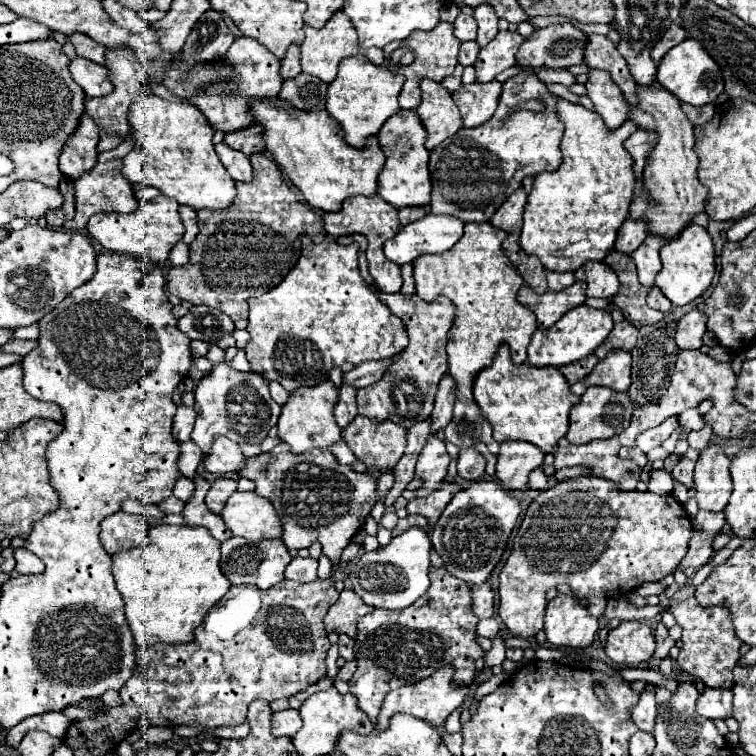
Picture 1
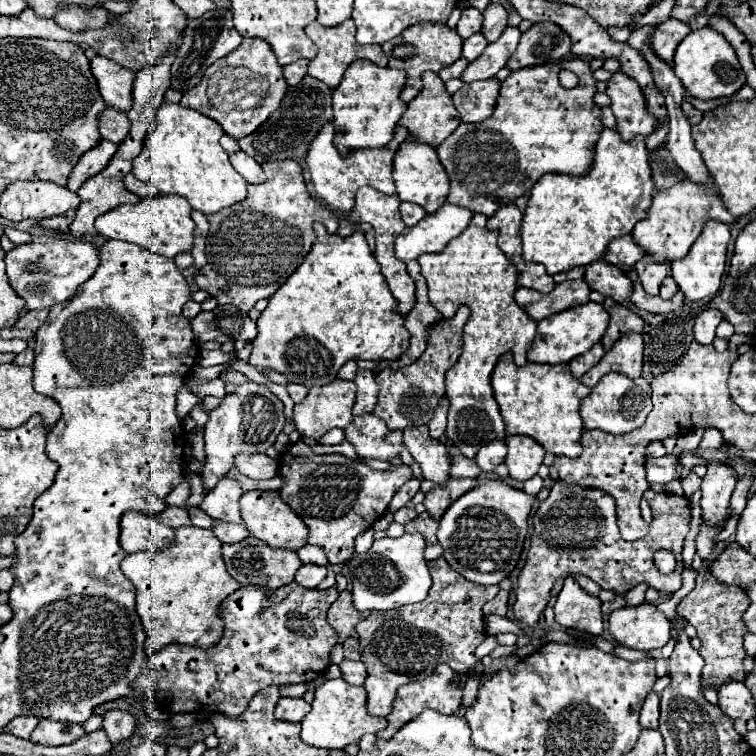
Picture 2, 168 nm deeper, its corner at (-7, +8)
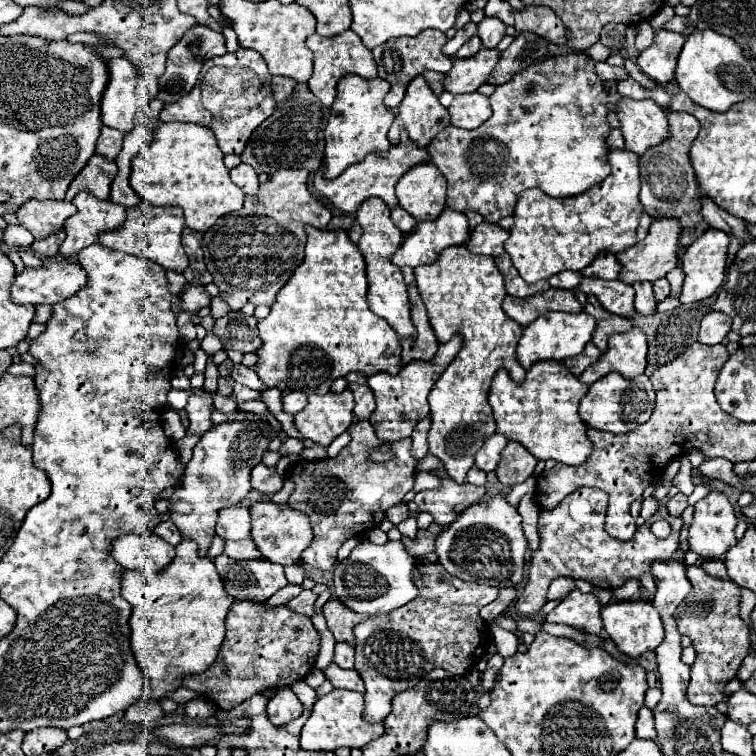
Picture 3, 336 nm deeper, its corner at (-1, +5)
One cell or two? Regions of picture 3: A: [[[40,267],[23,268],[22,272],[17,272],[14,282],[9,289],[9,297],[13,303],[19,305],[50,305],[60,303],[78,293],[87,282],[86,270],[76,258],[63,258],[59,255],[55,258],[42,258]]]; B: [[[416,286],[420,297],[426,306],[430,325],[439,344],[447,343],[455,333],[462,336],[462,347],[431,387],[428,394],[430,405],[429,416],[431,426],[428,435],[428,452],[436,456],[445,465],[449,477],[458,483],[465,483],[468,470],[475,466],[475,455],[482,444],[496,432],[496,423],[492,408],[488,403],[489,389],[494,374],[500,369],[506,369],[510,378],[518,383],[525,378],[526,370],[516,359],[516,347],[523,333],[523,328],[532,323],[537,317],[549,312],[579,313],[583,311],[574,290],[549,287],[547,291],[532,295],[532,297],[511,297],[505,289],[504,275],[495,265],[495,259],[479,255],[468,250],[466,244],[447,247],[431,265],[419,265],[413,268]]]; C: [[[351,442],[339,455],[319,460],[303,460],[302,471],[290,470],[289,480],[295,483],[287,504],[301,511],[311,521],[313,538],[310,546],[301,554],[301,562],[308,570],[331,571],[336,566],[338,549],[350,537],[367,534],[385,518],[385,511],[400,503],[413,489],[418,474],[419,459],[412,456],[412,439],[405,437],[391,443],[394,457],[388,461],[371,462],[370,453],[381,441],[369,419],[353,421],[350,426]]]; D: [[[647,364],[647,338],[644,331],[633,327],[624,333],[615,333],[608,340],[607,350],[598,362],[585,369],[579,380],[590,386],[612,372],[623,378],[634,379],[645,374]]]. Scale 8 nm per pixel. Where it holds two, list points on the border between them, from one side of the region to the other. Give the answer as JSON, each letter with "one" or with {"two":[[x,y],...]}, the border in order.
{"A":"one","B":{"two":[[506,293],[501,307],[522,328]]},"C":"one","D":"one"}

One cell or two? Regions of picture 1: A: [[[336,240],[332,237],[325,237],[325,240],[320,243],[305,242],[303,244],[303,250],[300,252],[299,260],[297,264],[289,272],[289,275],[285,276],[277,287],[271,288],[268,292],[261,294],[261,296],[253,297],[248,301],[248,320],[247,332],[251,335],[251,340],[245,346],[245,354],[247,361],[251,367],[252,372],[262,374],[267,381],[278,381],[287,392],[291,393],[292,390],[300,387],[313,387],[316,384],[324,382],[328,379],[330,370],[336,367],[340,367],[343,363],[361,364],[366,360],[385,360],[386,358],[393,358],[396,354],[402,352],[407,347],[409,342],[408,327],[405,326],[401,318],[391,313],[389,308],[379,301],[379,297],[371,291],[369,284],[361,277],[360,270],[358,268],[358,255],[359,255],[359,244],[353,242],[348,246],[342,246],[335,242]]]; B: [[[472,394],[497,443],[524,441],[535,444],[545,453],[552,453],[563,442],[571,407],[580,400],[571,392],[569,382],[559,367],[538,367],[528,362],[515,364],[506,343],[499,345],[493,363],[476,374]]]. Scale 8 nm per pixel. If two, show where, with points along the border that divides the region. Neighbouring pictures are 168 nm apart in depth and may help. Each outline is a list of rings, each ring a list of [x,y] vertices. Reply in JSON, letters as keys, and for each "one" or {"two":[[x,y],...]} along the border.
{"A":"one","B":"one"}

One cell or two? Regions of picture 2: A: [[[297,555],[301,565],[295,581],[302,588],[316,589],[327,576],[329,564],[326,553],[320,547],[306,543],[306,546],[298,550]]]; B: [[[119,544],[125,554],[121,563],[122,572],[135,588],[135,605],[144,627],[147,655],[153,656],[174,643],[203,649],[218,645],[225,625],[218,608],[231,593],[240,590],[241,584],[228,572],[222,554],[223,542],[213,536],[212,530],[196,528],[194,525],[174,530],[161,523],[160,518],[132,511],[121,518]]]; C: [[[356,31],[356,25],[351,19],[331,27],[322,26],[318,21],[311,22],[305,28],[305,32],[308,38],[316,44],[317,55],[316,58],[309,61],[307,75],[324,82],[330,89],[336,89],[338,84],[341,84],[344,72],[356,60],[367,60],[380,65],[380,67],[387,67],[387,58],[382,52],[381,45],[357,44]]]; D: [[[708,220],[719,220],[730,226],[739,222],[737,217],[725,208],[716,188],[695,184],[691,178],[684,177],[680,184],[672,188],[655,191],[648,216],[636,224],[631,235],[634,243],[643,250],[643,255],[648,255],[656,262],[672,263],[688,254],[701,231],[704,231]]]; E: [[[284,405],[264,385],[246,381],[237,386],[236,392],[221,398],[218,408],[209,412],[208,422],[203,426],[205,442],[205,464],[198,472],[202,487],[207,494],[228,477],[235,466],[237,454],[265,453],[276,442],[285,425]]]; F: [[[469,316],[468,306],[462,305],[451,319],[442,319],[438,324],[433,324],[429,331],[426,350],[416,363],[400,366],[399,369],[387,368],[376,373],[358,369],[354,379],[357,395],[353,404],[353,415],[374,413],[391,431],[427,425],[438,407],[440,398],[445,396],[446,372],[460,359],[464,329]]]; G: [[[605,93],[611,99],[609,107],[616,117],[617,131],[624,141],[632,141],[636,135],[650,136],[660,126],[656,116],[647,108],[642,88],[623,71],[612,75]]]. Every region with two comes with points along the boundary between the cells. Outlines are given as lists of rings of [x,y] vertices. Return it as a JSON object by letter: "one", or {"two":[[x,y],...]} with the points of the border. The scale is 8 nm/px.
{"A":{"two":[[301,564],[314,563],[316,565],[324,565],[327,568]]},"B":{"two":[[175,530],[173,542],[168,547],[160,551],[135,551],[125,555]]},"C":"one","D":"one","E":"one","F":{"two":[[375,373],[374,380],[378,386],[378,393],[373,412]]},"G":"one"}

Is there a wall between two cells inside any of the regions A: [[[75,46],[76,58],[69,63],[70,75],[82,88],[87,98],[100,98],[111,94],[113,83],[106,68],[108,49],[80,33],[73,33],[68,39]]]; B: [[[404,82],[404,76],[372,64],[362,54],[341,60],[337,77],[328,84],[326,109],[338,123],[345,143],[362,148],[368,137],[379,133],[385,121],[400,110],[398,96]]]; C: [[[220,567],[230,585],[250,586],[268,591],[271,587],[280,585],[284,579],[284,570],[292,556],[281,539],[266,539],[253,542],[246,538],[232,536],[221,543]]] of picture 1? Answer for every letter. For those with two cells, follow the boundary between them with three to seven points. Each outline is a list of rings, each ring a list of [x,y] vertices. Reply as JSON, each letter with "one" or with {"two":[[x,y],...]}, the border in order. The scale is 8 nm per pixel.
{"A":{"two":[[78,55],[92,60],[105,66]]},"B":"one","C":"one"}

